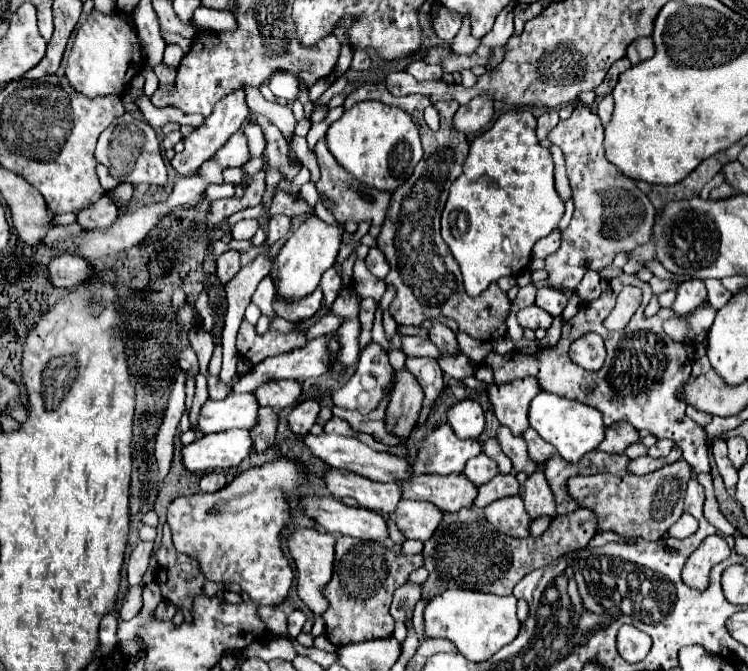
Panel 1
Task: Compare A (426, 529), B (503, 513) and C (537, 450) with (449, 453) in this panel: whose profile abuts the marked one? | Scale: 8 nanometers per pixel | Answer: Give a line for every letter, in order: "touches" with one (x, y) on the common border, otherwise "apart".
A: apart
B: apart
C: apart

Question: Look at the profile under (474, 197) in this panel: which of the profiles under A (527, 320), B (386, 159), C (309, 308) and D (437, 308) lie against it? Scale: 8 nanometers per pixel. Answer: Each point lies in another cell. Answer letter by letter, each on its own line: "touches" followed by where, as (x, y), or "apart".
A: apart
B: apart
C: apart
D: touches (442, 235)

